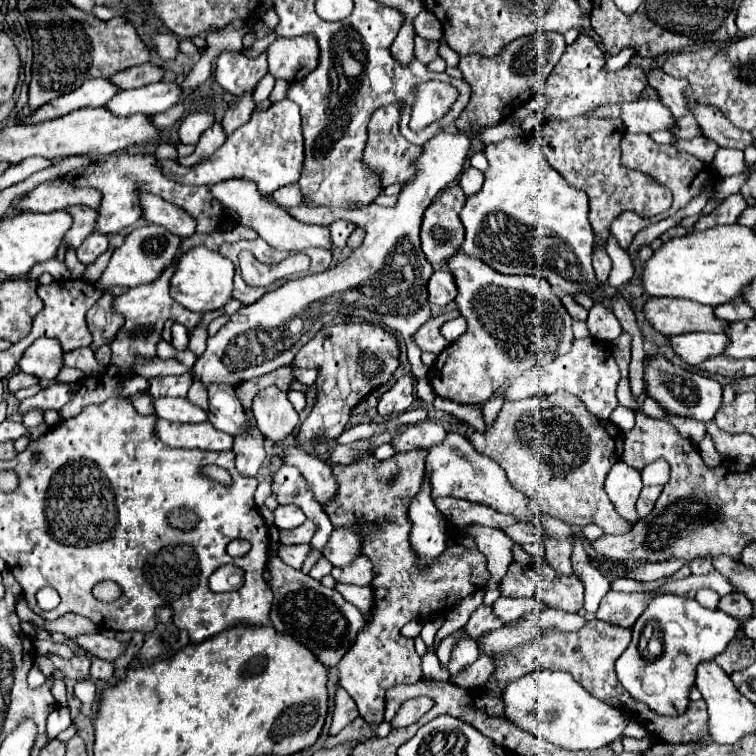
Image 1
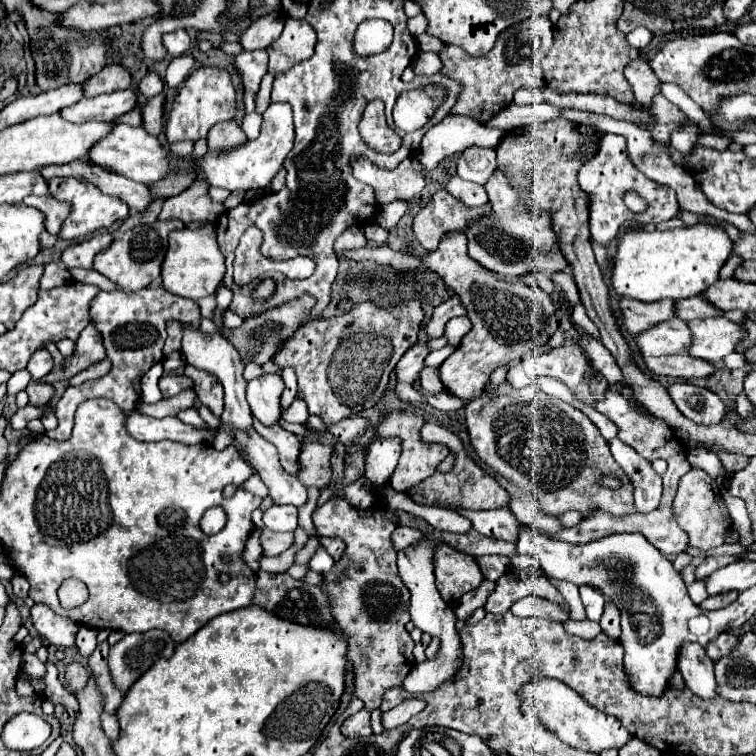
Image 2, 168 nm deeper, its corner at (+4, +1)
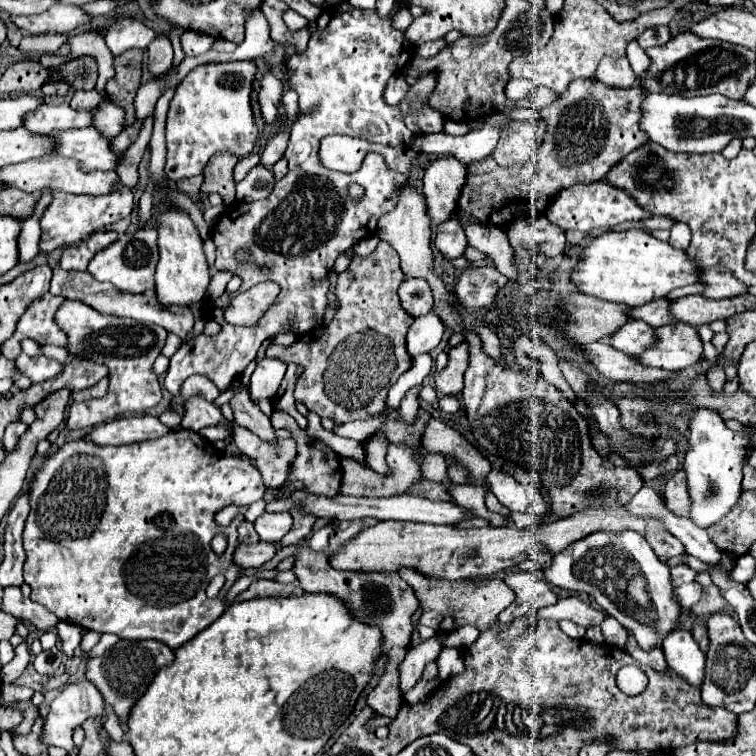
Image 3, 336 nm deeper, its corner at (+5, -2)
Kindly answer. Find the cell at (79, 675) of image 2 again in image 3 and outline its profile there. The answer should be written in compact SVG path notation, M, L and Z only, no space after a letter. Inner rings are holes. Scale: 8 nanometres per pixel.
M89 680L65 686L51 702L49 716L43 724L43 742L47 746L61 746L71 754L75 748L71 740L73 728L97 714L103 714L103 696Z

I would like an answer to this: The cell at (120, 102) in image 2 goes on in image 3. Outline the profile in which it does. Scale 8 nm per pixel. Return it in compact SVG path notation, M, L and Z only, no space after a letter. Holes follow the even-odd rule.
M47 104L39 108L39 112L33 112L25 120L25 128L39 134L51 134L61 132L67 128L87 128L87 126L69 126L69 124L91 124L97 114L97 108L91 110L73 110L69 104Z

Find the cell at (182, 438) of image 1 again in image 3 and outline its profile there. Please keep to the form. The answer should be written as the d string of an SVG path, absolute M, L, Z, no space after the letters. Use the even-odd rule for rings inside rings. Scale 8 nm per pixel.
M137 414L127 418L117 418L113 422L105 422L95 426L85 438L97 442L97 444L109 444L109 446L123 446L133 442L143 442L151 438L167 436L171 428L159 422L155 416Z

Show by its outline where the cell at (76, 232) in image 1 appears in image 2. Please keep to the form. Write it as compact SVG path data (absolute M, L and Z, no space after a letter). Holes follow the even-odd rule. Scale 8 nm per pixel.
M28 195L28 197L24 197L22 203L24 203L24 205L30 205L30 207L36 207L36 209L40 209L40 211L44 213L44 227L46 227L46 231L52 233L52 235L58 235L64 219L66 219L68 213L70 213L70 205L60 203L60 201L52 199L50 195L48 195L48 197Z

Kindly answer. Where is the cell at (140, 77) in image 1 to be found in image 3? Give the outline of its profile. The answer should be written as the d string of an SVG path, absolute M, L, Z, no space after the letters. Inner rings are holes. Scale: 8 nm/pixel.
M77 90L71 98L71 108L75 108L75 110L95 108L105 100L107 100L107 94L101 94L97 90Z

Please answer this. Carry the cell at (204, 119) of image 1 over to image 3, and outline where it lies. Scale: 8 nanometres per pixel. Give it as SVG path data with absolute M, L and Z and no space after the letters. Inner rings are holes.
M251 60L207 64L185 76L175 88L167 112L167 178L181 180L197 176L215 152L229 150L247 156L257 140L257 128L249 106L255 64Z

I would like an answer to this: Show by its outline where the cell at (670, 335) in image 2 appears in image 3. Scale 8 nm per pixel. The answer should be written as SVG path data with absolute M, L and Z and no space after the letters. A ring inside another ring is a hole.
M631 320L611 336L611 346L629 354L641 354L657 342L659 338L655 334L655 328L643 320Z

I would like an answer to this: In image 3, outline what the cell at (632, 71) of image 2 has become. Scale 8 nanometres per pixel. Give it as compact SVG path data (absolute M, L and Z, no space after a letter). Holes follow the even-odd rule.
M607 58L603 60L603 64L599 64L597 80L613 88L633 88L637 82L637 76L631 70L627 58L619 58L619 60Z

